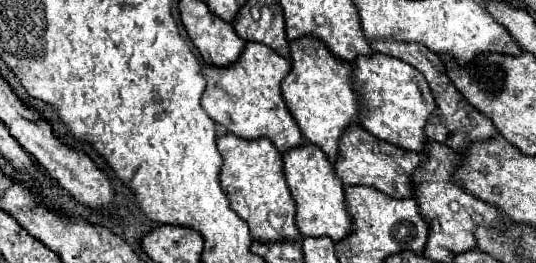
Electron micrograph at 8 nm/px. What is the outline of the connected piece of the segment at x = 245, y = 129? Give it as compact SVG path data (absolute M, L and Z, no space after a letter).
M246 42L240 58L230 66L208 66L202 64L202 76L206 78L206 90L202 96L202 108L206 114L222 124L226 132L232 132L240 138L270 138L278 152L286 152L298 144L302 144L302 134L292 114L288 112L282 94L280 82L290 72L290 60L276 54L266 44Z

